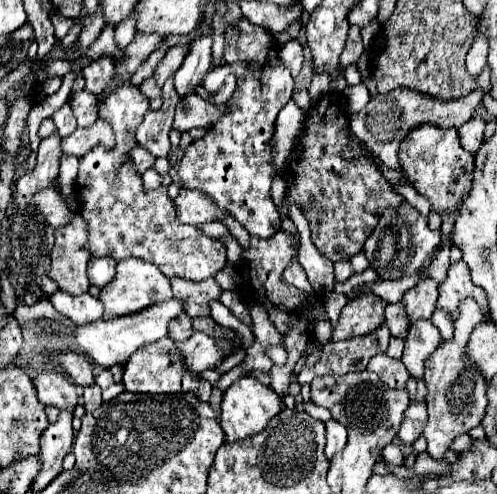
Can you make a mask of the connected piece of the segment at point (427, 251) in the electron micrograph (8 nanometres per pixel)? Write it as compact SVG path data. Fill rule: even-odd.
M403 202L397 208L385 208L379 218L377 230L365 242L365 256L377 270L381 280L397 280L407 272L423 268L441 244L441 230L431 230L429 220L423 218L413 206Z

